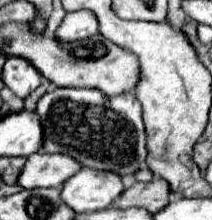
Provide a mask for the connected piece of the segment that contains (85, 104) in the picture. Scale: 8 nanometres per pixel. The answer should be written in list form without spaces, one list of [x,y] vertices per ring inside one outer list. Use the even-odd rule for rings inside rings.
[[[55,87],[47,91],[37,103],[37,115],[41,117],[41,125],[45,129],[45,145],[43,151],[47,153],[65,153],[81,161],[83,167],[93,167],[101,171],[113,171],[121,177],[133,175],[147,157],[145,147],[145,127],[141,121],[141,105],[133,93],[121,93],[107,97],[97,89],[83,89],[83,87]]]

